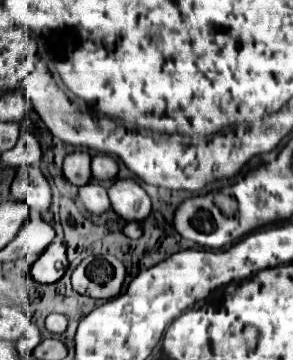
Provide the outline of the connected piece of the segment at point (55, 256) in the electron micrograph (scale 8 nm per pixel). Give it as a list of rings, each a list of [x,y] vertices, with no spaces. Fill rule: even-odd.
[[[54,241],[30,267],[30,275],[38,283],[56,283],[68,267],[66,261],[66,247],[58,241]]]

